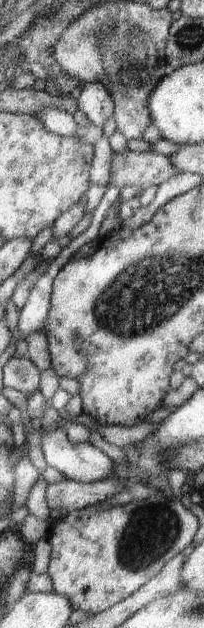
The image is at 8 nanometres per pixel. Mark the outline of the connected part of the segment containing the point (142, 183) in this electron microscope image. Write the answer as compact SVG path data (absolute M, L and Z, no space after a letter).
M125 148L123 152L115 153L112 186L121 190L131 186L147 188L163 184L181 173L171 156L155 151L133 152Z

